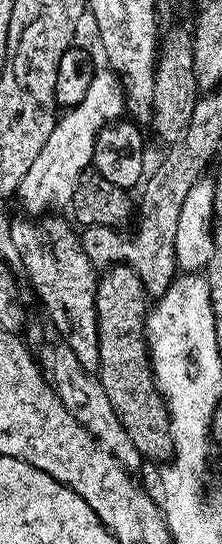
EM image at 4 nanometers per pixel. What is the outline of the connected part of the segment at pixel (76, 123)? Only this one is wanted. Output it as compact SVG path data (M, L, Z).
M100 73L97 84L93 84L89 92L85 92L85 100L70 107L64 113L67 115L64 118L62 115L56 121L53 132L49 132L49 140L45 140L45 148L41 148L37 160L33 160L29 172L25 172L25 180L21 180L17 199L19 198L20 204L28 210L28 215L42 216L48 212L58 211L58 206L70 207L77 180L81 180L83 173L92 165L91 157L95 151L99 131L112 120L118 119L119 109L122 111L125 106L120 95L118 98L117 95L111 94L111 90L120 89L120 79L107 74Z

